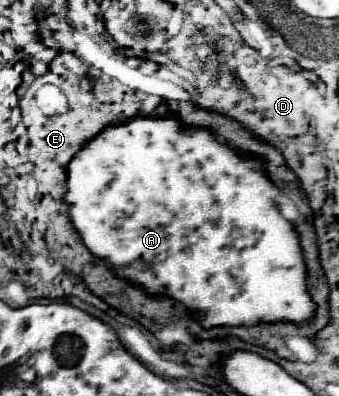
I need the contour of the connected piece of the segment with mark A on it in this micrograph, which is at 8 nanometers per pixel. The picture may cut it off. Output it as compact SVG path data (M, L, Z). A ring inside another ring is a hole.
M134 117L126 125L108 127L98 137L88 141L68 165L66 201L72 209L72 223L82 235L82 241L90 249L90 253L106 259L118 277L142 285L150 295L170 295L176 301L184 303L188 309L200 311L198 319L206 329L216 325L258 325L280 319L304 323L314 315L314 303L306 291L306 267L298 235L294 231L294 225L280 217L274 203L276 195L278 189L268 181L264 165L256 157L244 157L224 141L216 139L208 129L184 127L174 117Z

